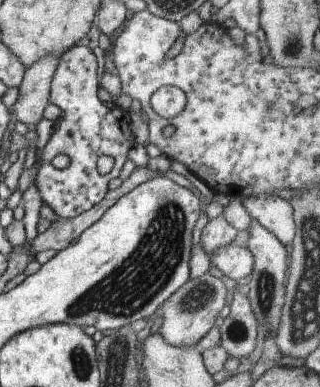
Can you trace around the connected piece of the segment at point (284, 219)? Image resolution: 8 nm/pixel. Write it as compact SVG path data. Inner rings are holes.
M262 194L242 199L242 207L249 216L267 229L283 246L293 242L293 209L289 201L275 194Z

